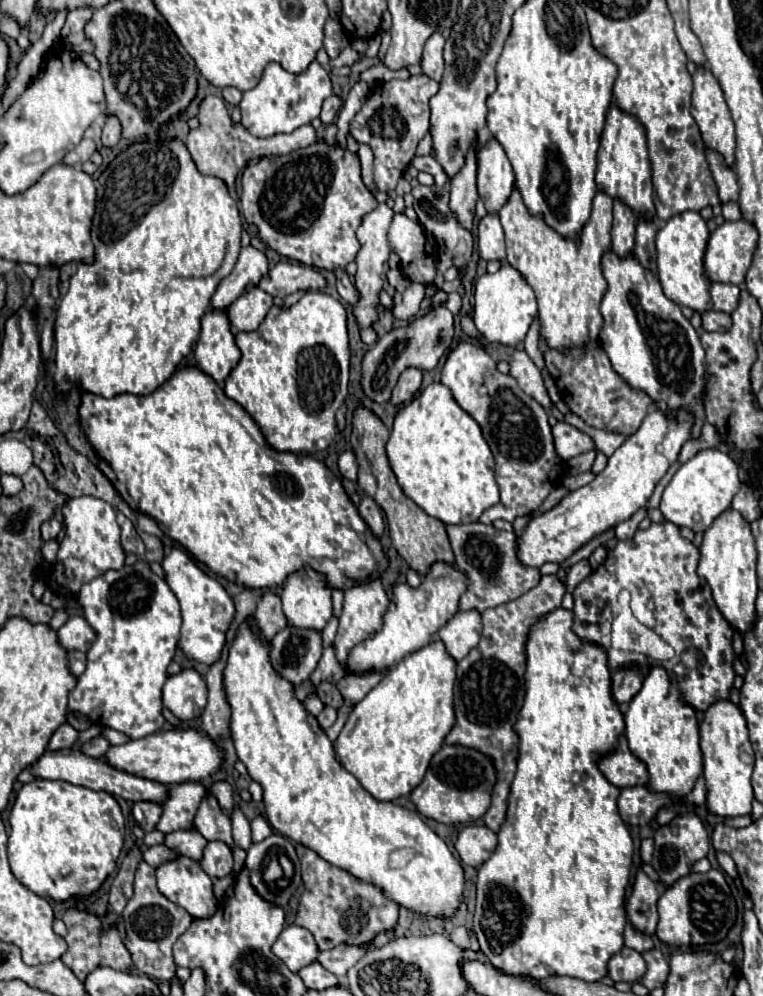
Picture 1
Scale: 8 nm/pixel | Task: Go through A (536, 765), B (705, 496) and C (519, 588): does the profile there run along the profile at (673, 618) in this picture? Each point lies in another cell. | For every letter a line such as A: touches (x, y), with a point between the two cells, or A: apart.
A: touches (590, 642)
B: touches (673, 523)
C: apart

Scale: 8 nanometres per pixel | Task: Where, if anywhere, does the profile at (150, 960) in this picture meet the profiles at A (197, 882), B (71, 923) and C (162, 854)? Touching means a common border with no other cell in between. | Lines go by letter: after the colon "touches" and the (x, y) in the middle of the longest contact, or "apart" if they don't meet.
A: touches (169, 899)
B: touches (127, 948)
C: touches (149, 864)

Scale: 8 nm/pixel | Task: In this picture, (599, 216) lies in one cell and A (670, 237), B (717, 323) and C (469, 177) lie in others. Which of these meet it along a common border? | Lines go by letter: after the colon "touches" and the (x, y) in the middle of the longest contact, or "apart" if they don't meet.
A: apart
B: apart
C: apart

